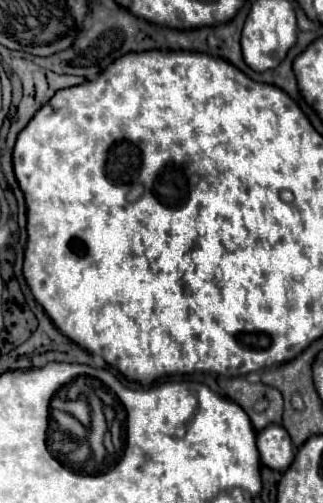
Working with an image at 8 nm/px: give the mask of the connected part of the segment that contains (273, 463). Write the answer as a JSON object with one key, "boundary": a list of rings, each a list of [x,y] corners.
{"boundary":[[[268,425],[256,437],[258,453],[264,465],[274,471],[286,471],[294,459],[294,445],[282,425]]]}

